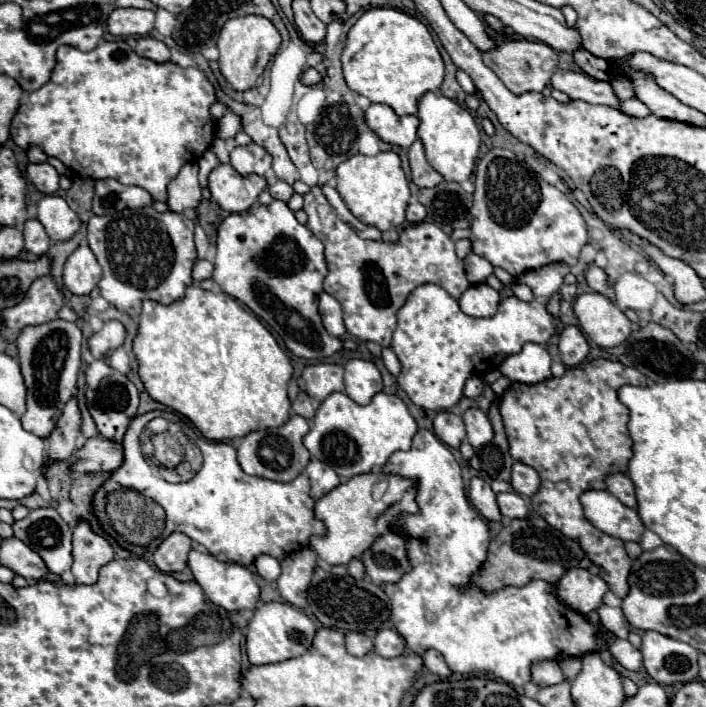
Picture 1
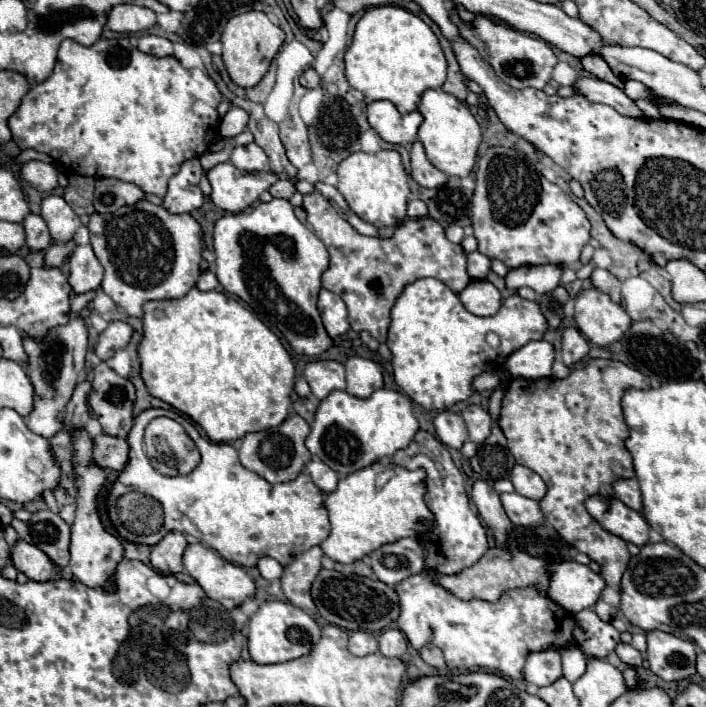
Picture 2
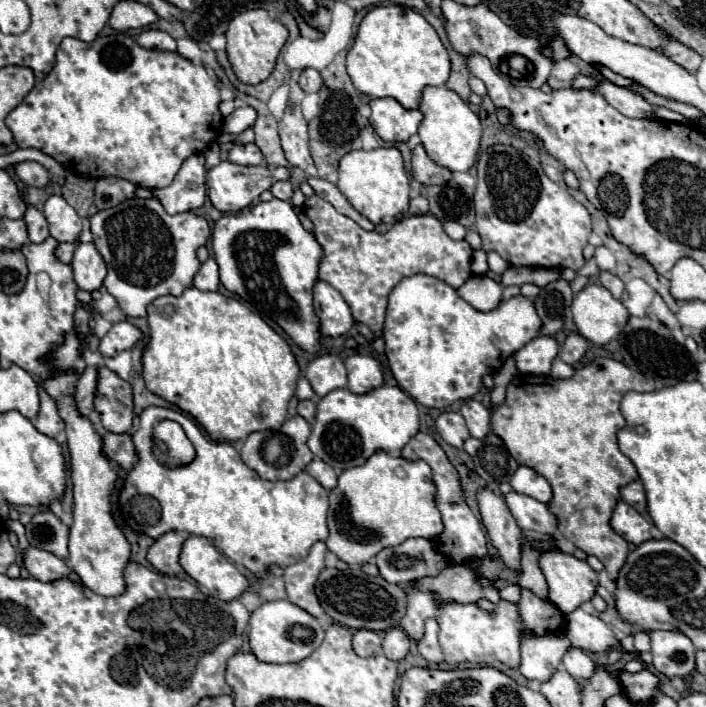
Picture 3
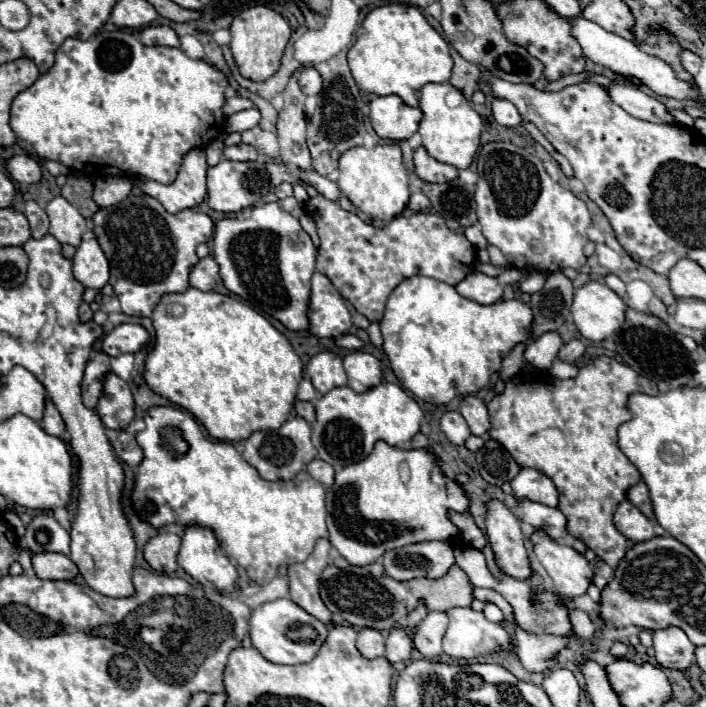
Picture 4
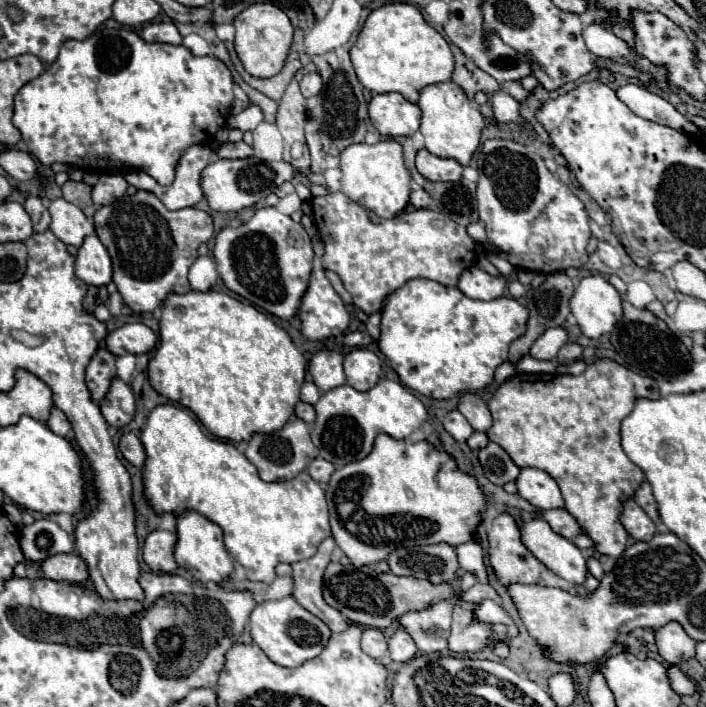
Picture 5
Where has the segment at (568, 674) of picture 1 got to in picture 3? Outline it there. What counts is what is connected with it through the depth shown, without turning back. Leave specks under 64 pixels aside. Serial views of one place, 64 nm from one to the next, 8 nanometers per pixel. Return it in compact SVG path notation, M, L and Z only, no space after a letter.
M570 648L563 657L563 664L567 672L575 678L590 678L596 672L596 662L578 648Z

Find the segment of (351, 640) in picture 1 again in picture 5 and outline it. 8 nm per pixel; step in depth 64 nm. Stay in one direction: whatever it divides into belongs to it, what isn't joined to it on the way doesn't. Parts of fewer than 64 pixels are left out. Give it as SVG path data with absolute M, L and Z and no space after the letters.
M366 628L364 634L362 634L362 650L374 660L384 658L388 654L388 640L382 634L382 630Z

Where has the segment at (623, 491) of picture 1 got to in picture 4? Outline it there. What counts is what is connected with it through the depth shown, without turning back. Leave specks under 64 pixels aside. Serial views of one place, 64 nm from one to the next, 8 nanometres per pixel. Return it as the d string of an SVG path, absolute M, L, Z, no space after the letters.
M638 482L636 486L632 486L628 490L628 500L632 504L636 504L638 508L652 508L652 502L650 502L650 494L648 494L648 486L644 482Z

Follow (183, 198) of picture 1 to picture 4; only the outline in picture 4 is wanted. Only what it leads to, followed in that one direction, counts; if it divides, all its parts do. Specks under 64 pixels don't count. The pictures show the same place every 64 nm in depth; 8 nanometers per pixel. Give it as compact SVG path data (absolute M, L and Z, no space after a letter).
M192 148L182 160L176 180L170 186L158 184L154 180L138 178L134 184L148 196L156 198L170 214L198 206L206 196L206 152L202 148Z

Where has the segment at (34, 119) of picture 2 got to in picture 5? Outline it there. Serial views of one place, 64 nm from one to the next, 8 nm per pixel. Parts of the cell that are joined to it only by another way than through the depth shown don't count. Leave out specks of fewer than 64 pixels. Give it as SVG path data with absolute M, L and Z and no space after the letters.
M100 28L86 40L64 42L60 48L58 60L54 64L50 64L38 78L30 80L28 84L24 84L24 88L20 88L20 92L16 94L16 100L14 100L12 122L20 130L26 150L44 166L52 166L54 162L64 162L64 164L78 166L78 168L92 170L92 172L120 172L124 168L136 168L136 170L150 174L158 184L170 186L174 180L176 162L182 156L182 152L192 144L208 144L210 140L214 140L214 134L226 124L226 118L230 116L232 102L234 102L232 88L234 88L232 72L228 70L228 66L222 60L218 60L214 56L194 56L186 46L160 44L160 42L150 44L150 42L142 40L134 30L128 30L128 28Z

